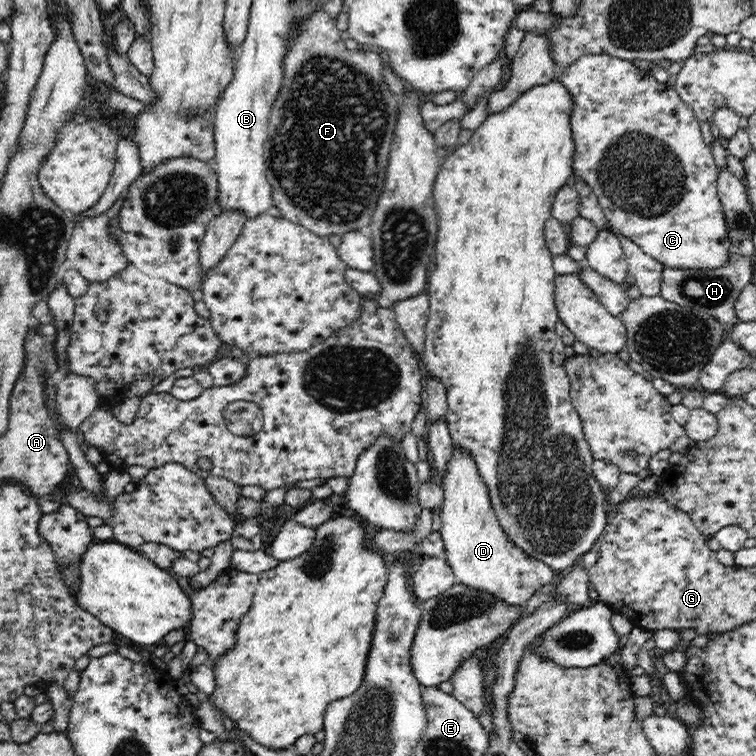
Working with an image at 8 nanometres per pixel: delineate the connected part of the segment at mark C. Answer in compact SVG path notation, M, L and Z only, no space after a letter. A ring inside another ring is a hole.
M589 54L580 57L576 62L559 69L557 78L564 89L572 95L572 110L570 110L570 129L572 129L575 150L573 155L573 173L582 177L592 192L597 196L599 206L602 208L610 226L616 231L632 240L640 248L662 263L665 267L675 270L716 270L718 267L726 266L729 263L731 254L736 252L732 239L729 235L729 228L726 222L726 214L722 207L717 191L717 179L719 167L716 165L709 144L704 142L700 135L700 121L694 111L686 104L677 90L668 86L668 83L658 82L652 77L650 70L640 69L632 65L631 61L625 61L608 54Z

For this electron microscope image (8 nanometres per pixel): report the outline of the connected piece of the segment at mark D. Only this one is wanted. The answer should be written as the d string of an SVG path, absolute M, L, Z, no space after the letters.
M453 451L447 473L438 480L443 488L439 516L440 537L444 541L445 559L458 583L480 593L488 593L504 605L526 606L528 600L546 584L556 586L560 573L542 561L529 557L508 539L494 516L488 489L468 453Z

